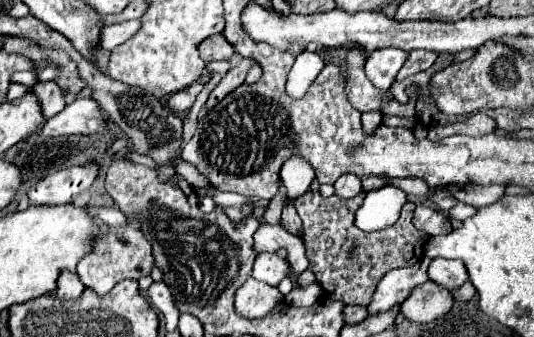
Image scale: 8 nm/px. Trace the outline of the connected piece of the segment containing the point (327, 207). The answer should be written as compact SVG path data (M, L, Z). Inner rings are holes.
M306 192L298 200L294 200L294 206L304 224L306 256L310 260L308 270L316 274L318 284L324 288L328 298L340 300L344 304L368 306L376 284L380 276L386 274L386 270L410 266L410 262L414 264L414 258L418 258L418 254L422 258L424 234L412 224L412 214L416 208L414 202L406 202L402 206L402 214L396 220L396 224L378 232L360 230L354 221L362 200L364 192L350 200L344 200L338 194L324 198L318 192Z

